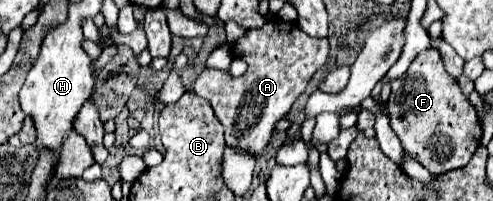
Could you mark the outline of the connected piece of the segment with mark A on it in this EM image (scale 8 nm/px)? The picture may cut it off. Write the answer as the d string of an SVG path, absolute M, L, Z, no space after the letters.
M269 19L259 29L247 29L231 47L233 57L245 61L249 67L241 77L231 77L217 69L205 69L195 81L195 93L207 99L225 127L225 141L231 147L247 149L253 155L261 155L263 147L271 141L273 127L283 119L295 99L305 91L309 79L329 59L329 41L313 39L299 31L293 23Z

